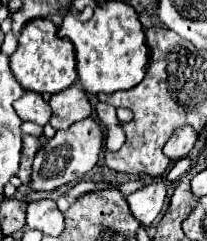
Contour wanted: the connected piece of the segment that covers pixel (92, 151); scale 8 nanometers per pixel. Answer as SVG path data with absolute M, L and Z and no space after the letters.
M93 117L73 123L71 129L57 131L55 137L47 143L47 147L35 155L31 189L33 191L53 191L65 183L73 183L73 181L81 179L87 171L91 171L97 165L99 153L103 149L103 141L105 141L103 127Z

